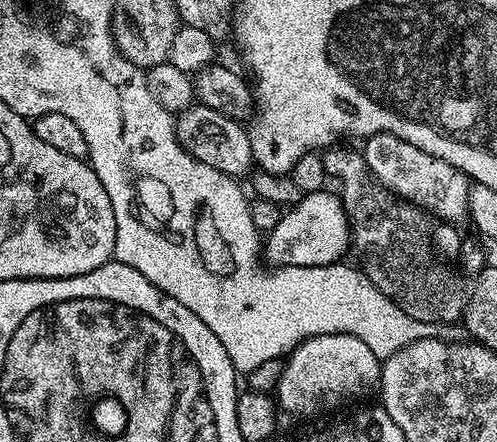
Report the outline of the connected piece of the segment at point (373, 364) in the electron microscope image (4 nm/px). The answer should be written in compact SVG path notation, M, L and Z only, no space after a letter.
M351 334L307 338L284 361L275 389L278 409L293 416L313 416L316 412L329 412L348 400L357 400L368 392L376 393L381 383L382 363L362 340Z

